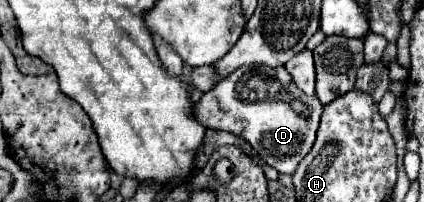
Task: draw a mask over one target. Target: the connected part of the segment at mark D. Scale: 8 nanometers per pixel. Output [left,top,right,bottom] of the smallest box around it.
[194,64,324,174]

